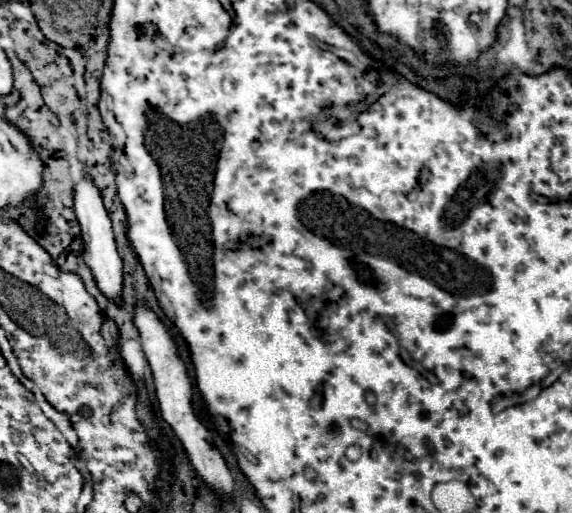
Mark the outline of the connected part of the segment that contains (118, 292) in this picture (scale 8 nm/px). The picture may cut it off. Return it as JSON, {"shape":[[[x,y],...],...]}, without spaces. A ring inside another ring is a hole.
{"shape":[[[84,177],[78,185],[76,185],[76,193],[74,193],[74,207],[76,207],[76,217],[82,229],[82,237],[84,237],[84,249],[82,249],[82,259],[84,263],[90,267],[98,289],[108,297],[108,301],[112,301],[114,305],[122,305],[122,289],[124,289],[124,279],[122,279],[122,259],[116,251],[116,243],[114,243],[114,233],[112,233],[112,223],[110,217],[102,205],[102,197],[100,191],[92,185],[92,181],[88,177]]]}

